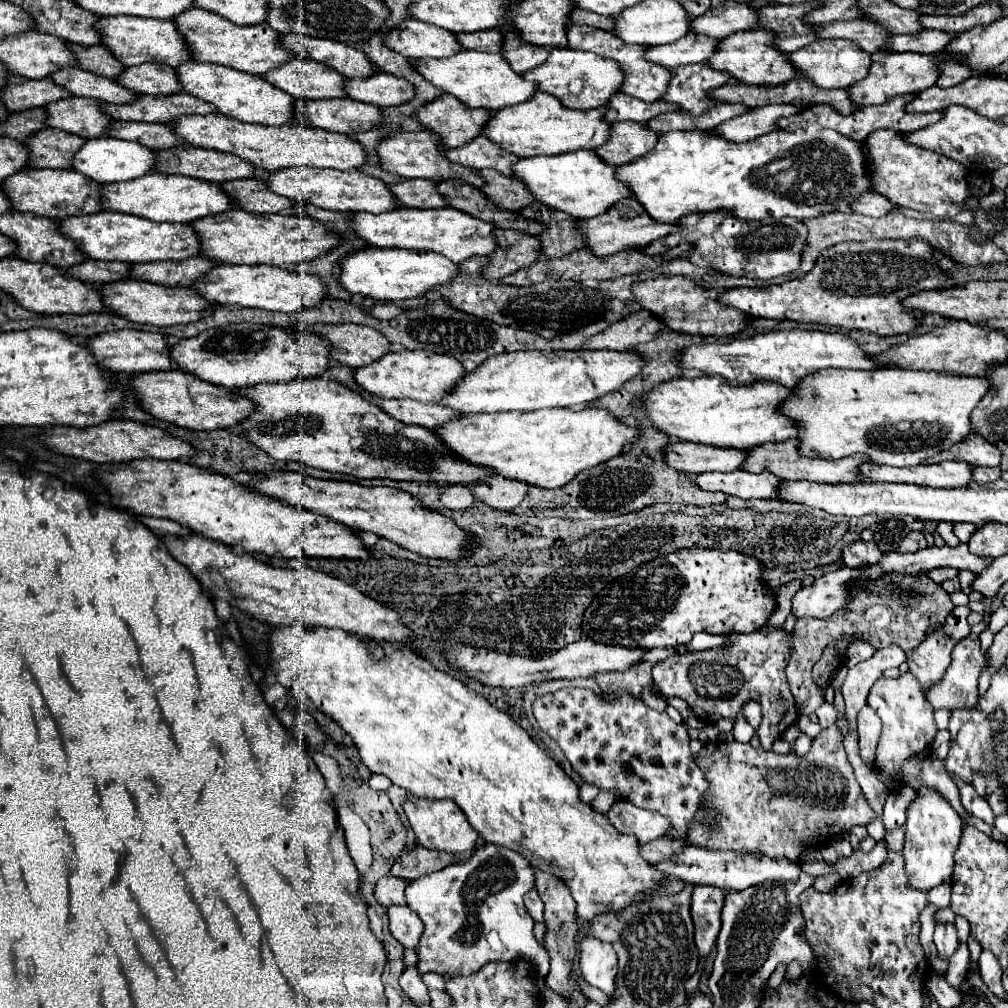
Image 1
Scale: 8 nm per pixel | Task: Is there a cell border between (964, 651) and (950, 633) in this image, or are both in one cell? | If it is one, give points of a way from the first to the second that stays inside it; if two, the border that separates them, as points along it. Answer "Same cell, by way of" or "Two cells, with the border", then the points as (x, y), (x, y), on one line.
Two cells, with the border (924, 687), (939, 684), (946, 669), (950, 666), (952, 649), (954, 649), (958, 641), (971, 634)

